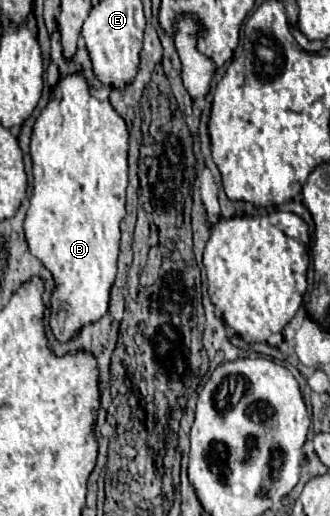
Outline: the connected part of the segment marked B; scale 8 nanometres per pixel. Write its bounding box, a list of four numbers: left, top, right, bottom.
[24,74,128,342]

